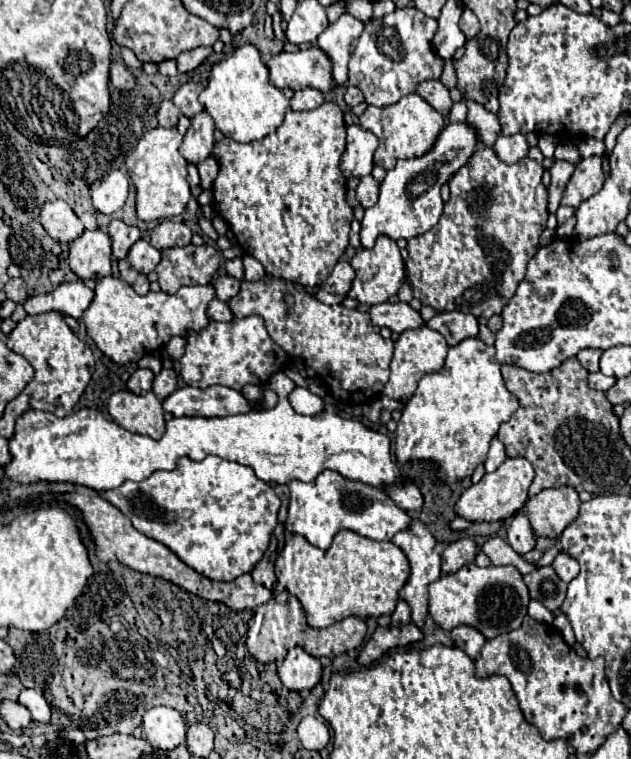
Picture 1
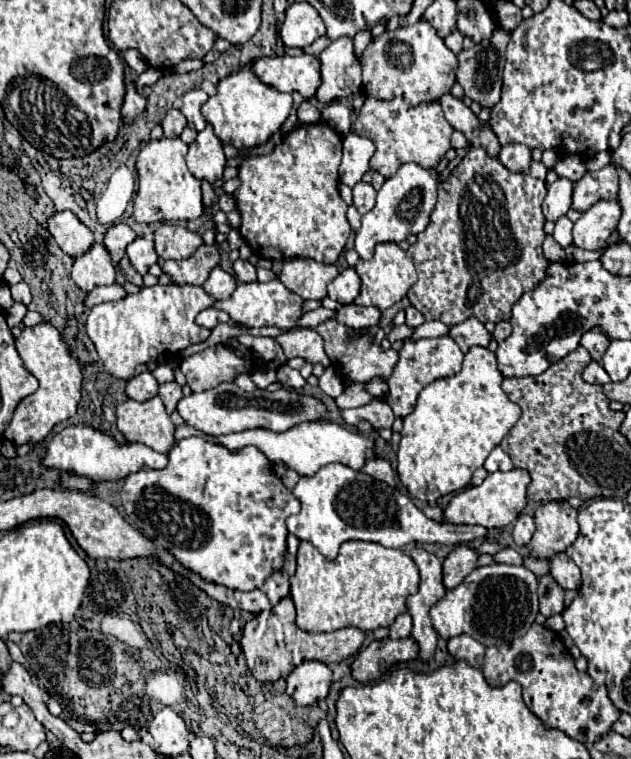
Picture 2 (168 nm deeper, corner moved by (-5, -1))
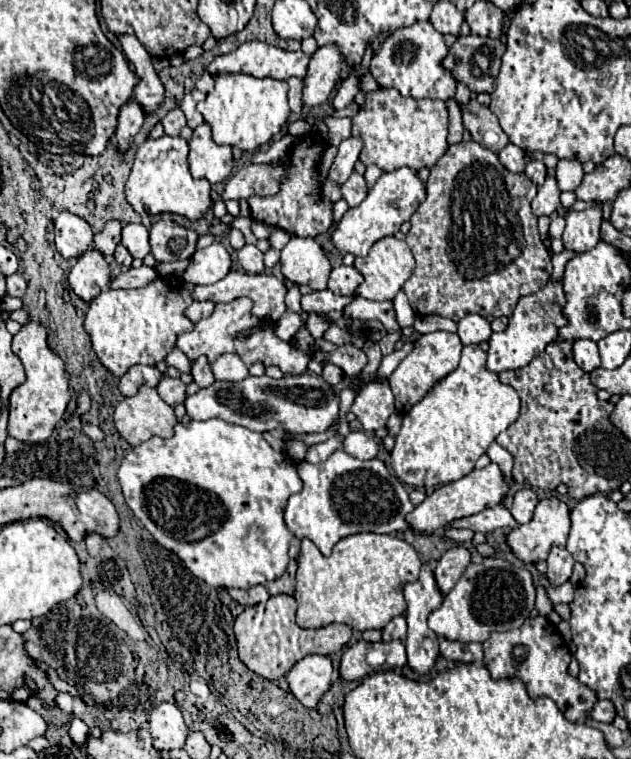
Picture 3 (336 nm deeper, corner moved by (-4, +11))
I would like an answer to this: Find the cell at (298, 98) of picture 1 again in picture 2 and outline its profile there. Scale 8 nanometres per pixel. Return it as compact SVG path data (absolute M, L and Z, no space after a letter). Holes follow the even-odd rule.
M305 100L305 102L299 106L297 116L299 116L299 122L301 122L301 124L317 124L317 122L321 122L319 110L317 110L309 100Z

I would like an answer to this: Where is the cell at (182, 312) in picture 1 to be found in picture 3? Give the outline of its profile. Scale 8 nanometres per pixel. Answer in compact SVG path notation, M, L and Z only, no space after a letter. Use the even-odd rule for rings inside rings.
M156 278L144 288L136 290L102 290L88 308L84 328L90 334L94 352L98 354L98 360L108 368L114 376L124 376L130 366L134 364L148 364L154 366L156 362L164 360L166 354L176 346L176 340L180 334L194 330L194 322L186 318L186 308L194 302L192 298L194 284L182 280L182 278Z

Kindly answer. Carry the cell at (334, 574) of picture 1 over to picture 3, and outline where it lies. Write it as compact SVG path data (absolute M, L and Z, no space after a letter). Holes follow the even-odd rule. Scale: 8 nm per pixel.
M352 534L342 538L330 558L322 556L322 552L314 546L312 540L304 538L302 540L302 550L298 556L298 572L296 572L296 592L294 598L298 602L298 610L296 610L296 622L302 628L320 628L332 622L344 622L348 626L352 626L354 630L368 630L368 628L378 628L382 630L394 616L404 614L406 610L406 602L404 602L404 584L406 582L414 582L420 574L420 558L416 554L416 550L392 536L392 534Z

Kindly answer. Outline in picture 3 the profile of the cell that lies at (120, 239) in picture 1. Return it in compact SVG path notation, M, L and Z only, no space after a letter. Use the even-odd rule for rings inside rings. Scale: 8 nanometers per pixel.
M120 220L106 222L106 226L94 236L94 248L98 248L108 260L112 260L114 250L120 244L120 232L122 232L122 222Z

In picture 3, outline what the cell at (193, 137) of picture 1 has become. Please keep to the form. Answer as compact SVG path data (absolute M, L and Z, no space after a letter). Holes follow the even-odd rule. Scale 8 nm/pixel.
M204 122L198 128L194 128L194 134L190 138L190 172L194 178L206 178L208 182L224 182L232 168L234 168L234 158L232 158L232 148L230 146L220 146L212 140L212 130Z

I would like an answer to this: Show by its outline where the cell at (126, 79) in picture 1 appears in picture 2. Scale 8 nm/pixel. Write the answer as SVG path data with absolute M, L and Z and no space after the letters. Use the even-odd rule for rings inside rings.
M127 84L127 94L125 94L125 102L121 108L121 116L123 122L131 122L131 118L135 118L135 114L141 114L145 110L145 96L141 96L133 84Z

